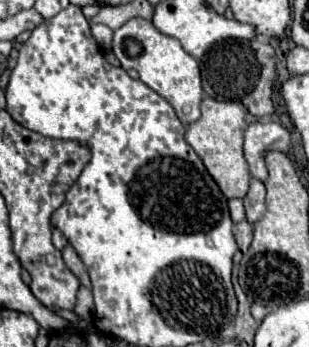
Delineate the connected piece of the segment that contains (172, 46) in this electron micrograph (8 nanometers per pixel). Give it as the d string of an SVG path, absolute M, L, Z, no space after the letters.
M131 18L121 28L115 30L113 54L119 58L125 70L129 68L137 70L139 78L175 108L183 124L191 124L199 118L199 106L203 98L199 62L181 48L181 42L177 38L161 34L151 20Z

